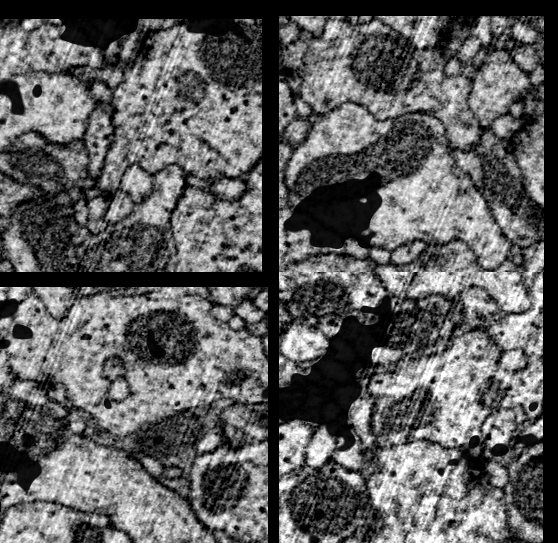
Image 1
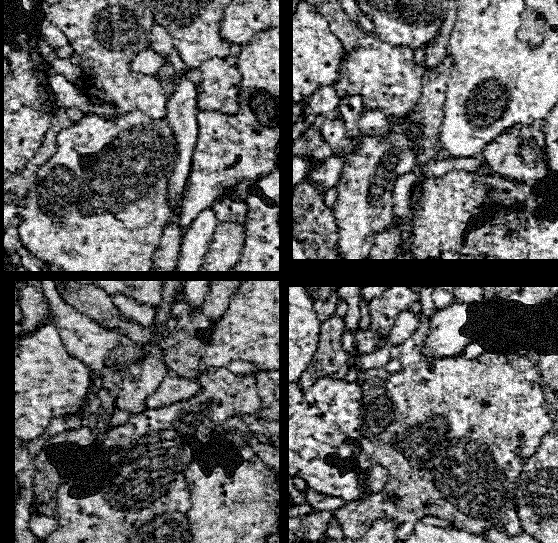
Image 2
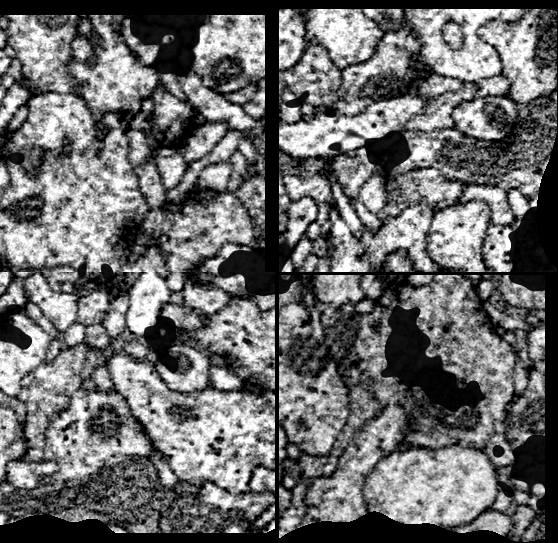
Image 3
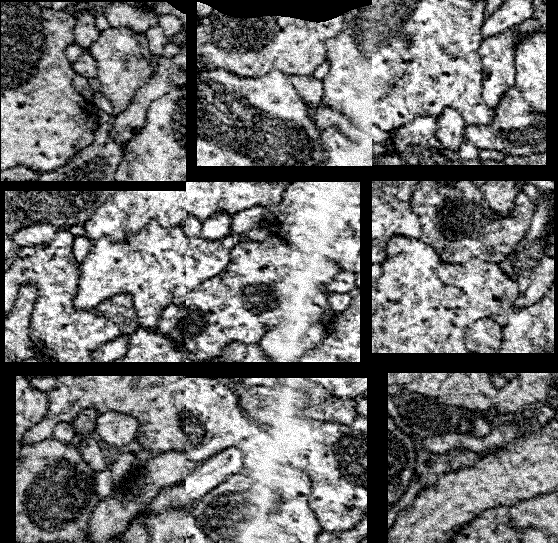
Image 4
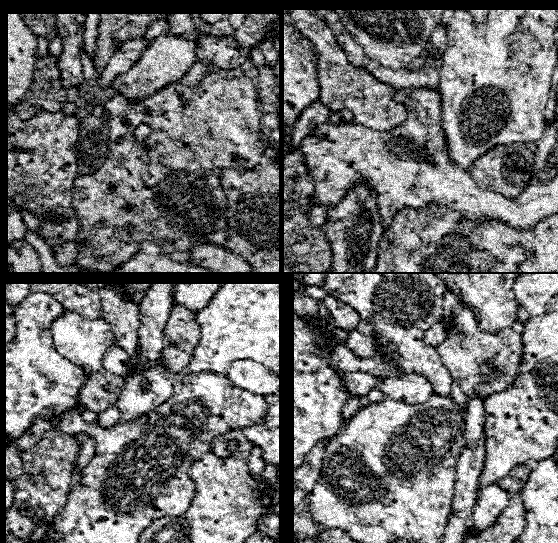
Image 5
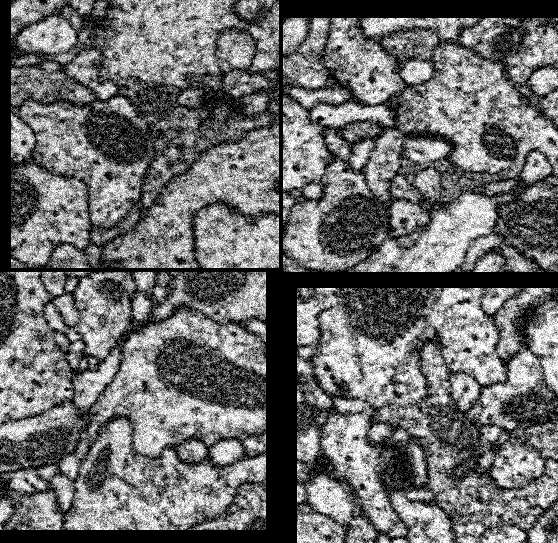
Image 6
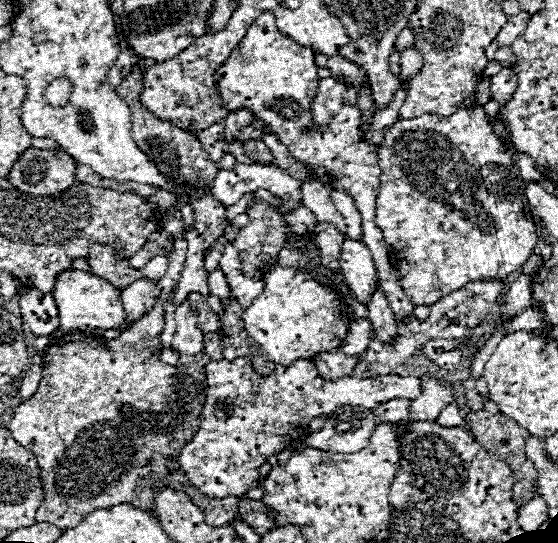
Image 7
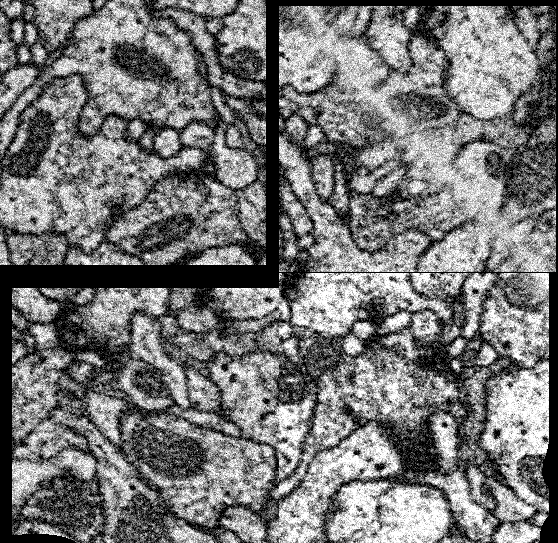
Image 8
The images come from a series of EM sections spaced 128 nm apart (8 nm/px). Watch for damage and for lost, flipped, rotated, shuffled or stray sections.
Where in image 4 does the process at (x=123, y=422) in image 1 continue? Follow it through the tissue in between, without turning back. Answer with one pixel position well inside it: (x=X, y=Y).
(x=413, y=323)

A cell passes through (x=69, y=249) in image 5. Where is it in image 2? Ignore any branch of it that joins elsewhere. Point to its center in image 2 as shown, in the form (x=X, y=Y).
(x=334, y=531)

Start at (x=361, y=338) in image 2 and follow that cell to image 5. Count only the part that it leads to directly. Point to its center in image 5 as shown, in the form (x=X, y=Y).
(x=424, y=248)

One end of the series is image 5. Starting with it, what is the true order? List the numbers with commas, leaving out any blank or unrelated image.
5, 2, 7, 3, 8, 6, 4, 1

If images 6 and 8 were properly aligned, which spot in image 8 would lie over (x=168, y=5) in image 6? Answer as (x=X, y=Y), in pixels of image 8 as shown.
(x=359, y=265)

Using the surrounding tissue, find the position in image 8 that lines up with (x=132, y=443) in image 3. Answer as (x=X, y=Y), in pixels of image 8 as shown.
(x=100, y=460)

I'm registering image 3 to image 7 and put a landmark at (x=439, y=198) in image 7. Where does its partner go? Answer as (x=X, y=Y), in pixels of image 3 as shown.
(x=74, y=177)

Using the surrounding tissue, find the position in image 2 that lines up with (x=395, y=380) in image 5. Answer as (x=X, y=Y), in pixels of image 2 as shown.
(x=104, y=106)

